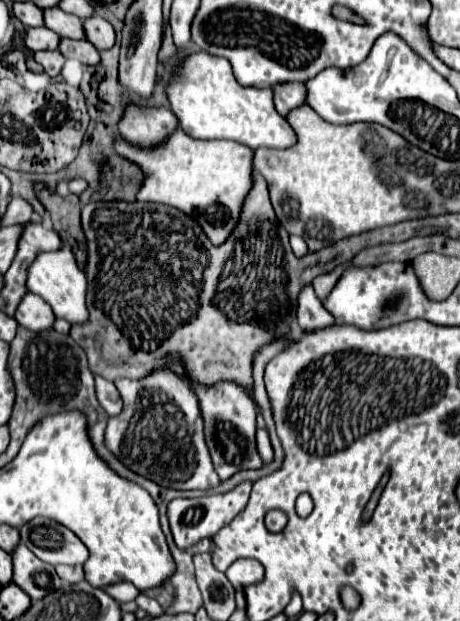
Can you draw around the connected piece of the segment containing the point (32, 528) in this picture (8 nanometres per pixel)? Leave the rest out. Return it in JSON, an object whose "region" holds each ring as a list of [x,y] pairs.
{"region":[[[34,517],[20,529],[20,543],[24,543],[38,559],[50,565],[82,565],[88,557],[86,545],[60,523]]]}

